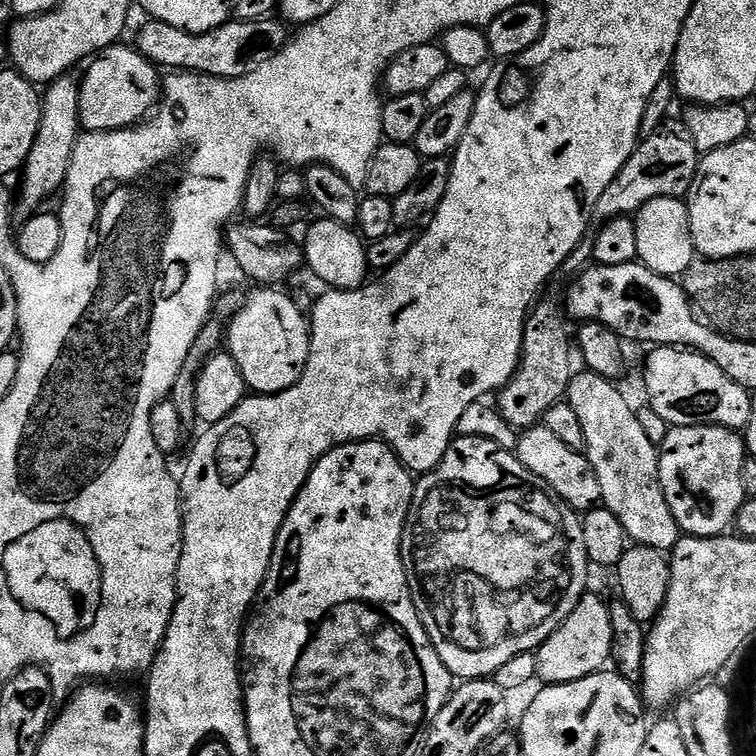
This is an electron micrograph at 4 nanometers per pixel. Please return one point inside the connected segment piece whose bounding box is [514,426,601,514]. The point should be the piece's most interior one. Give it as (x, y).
(568, 472)

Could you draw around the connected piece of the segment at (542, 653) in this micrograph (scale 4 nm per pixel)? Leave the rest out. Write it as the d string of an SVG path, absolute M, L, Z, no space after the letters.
M586 594L561 622L558 630L554 630L554 634L550 634L550 638L546 638L546 642L540 645L536 652L536 674L541 681L544 679L545 685L565 684L593 676L611 661L612 627L608 610L609 605L604 604L602 597Z

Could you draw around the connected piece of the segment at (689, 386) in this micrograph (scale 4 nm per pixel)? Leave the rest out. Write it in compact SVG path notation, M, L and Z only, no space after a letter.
M656 346L651 349L648 361L644 364L644 388L648 391L650 406L659 417L664 418L669 426L681 428L695 424L717 424L723 428L737 430L747 429L750 414L754 411L753 393L748 389L738 386L734 378L726 378L722 370L710 358L700 355L699 352L685 350L680 346Z

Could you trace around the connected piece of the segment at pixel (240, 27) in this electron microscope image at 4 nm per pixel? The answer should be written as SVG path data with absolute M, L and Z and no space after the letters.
M232 18L221 28L203 32L200 36L195 36L193 32L178 30L161 20L149 19L147 23L141 26L140 33L134 41L136 51L142 53L147 60L161 69L168 68L164 70L183 70L188 74L215 76L217 80L233 80L246 75L273 52L283 48L290 39L290 32L287 32L289 29L276 18L266 20Z

